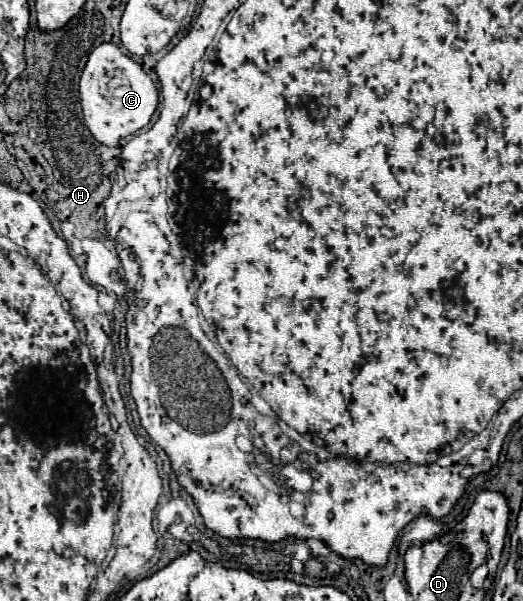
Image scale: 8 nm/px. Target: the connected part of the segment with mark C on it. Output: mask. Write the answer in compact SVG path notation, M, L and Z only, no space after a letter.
M104 42L92 50L82 70L80 102L84 122L92 136L104 146L116 146L150 122L158 106L158 90L138 62L124 54L116 44Z

